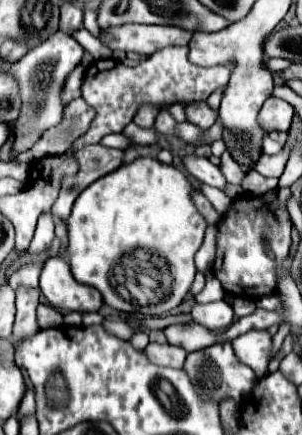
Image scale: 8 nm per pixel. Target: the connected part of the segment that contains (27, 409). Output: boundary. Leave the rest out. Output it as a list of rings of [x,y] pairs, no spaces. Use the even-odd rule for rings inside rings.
[[[27,391],[27,393],[25,393],[25,397],[23,397],[21,405],[19,405],[17,415],[19,415],[19,419],[35,415],[35,397],[33,397],[33,391]]]

